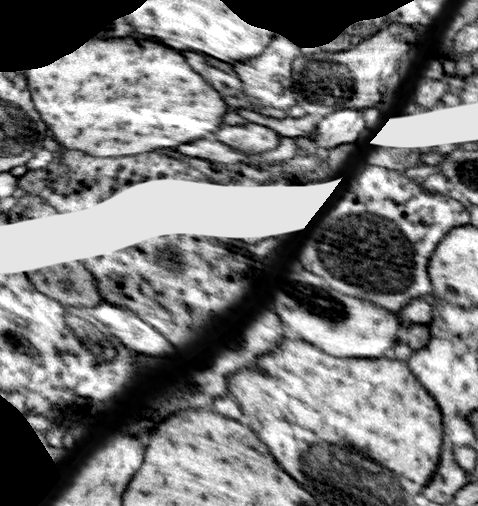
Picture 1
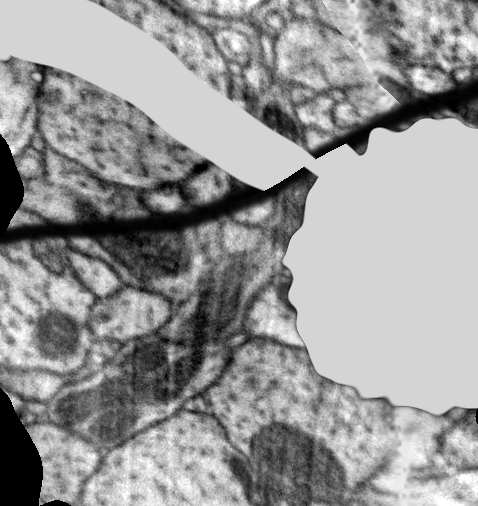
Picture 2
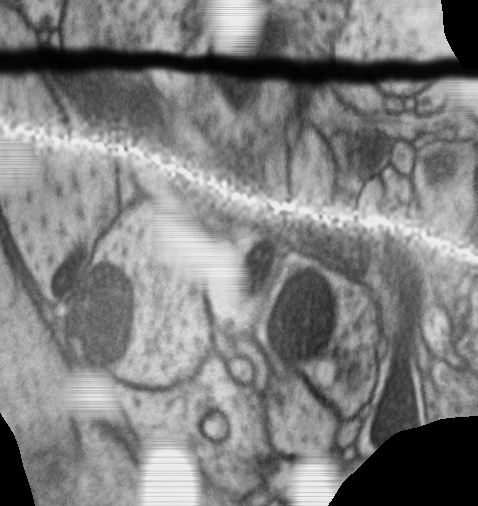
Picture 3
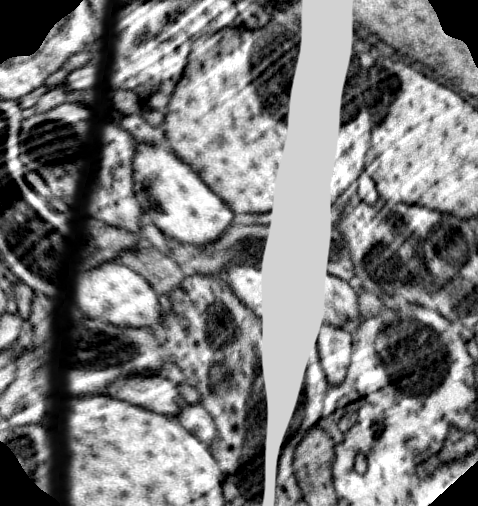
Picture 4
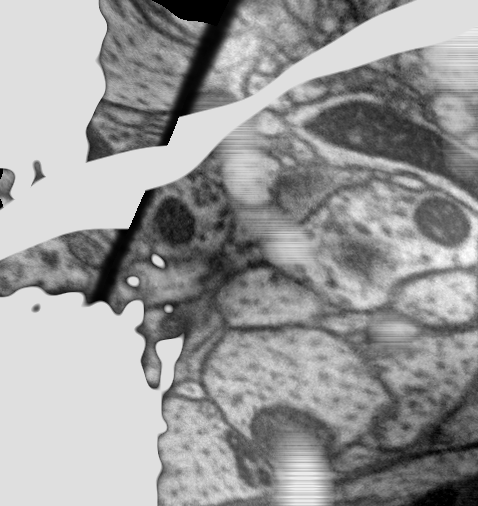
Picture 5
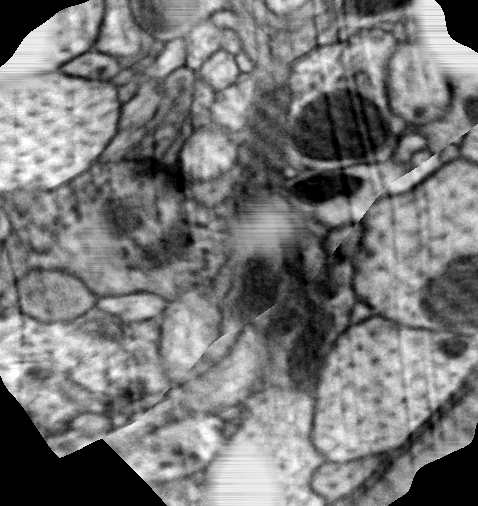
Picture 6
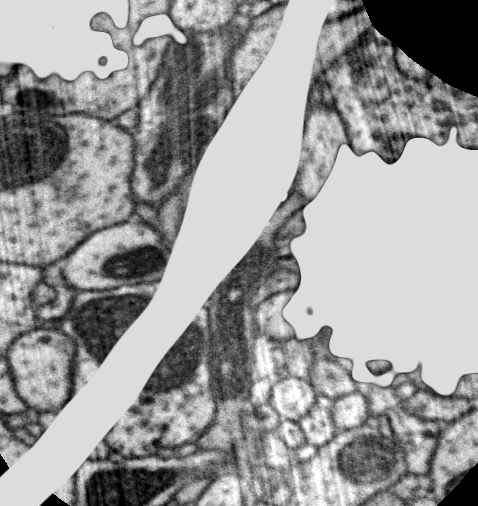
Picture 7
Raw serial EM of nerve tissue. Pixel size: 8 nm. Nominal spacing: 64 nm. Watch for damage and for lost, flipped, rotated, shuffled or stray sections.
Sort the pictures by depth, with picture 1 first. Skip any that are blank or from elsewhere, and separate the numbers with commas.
1, 6, 7, 3, 2, 4, 5

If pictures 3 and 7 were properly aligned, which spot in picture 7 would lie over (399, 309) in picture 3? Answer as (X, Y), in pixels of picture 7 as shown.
(216, 454)

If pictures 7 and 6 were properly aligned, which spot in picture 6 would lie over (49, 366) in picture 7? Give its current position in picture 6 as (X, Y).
(412, 89)

